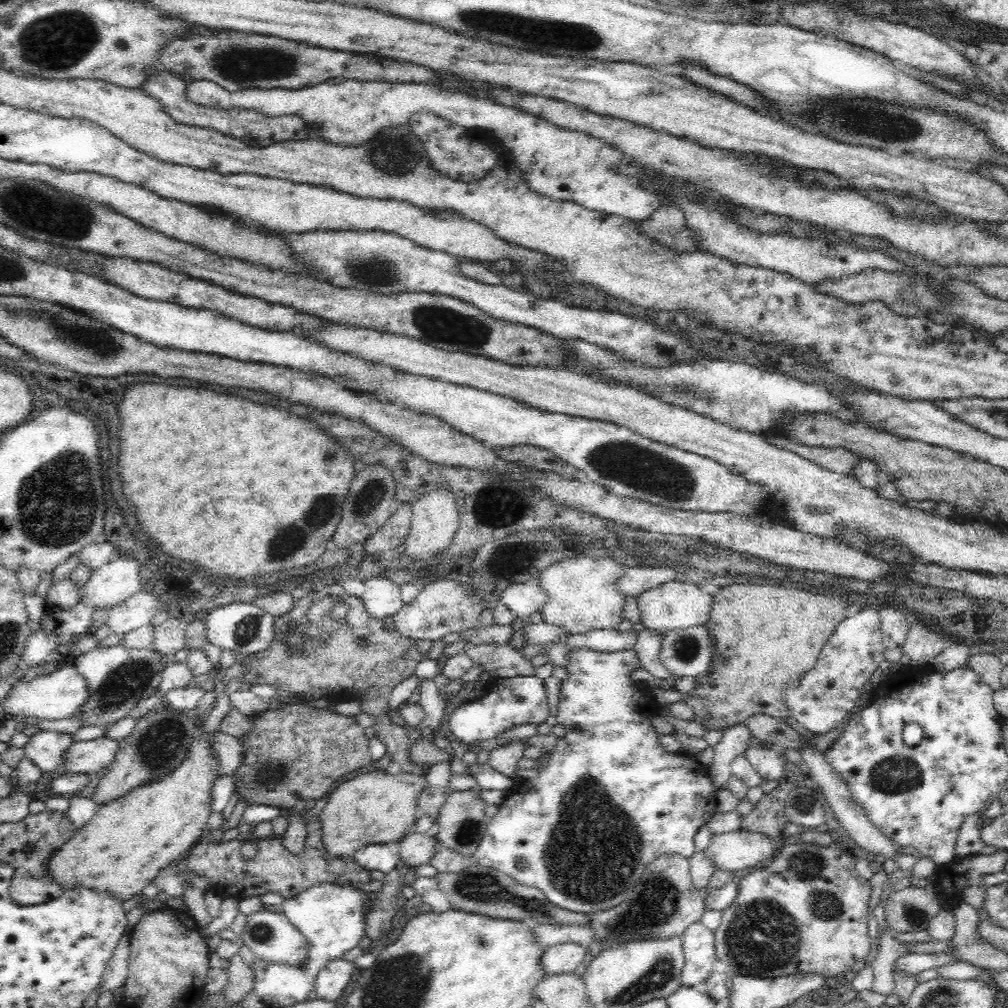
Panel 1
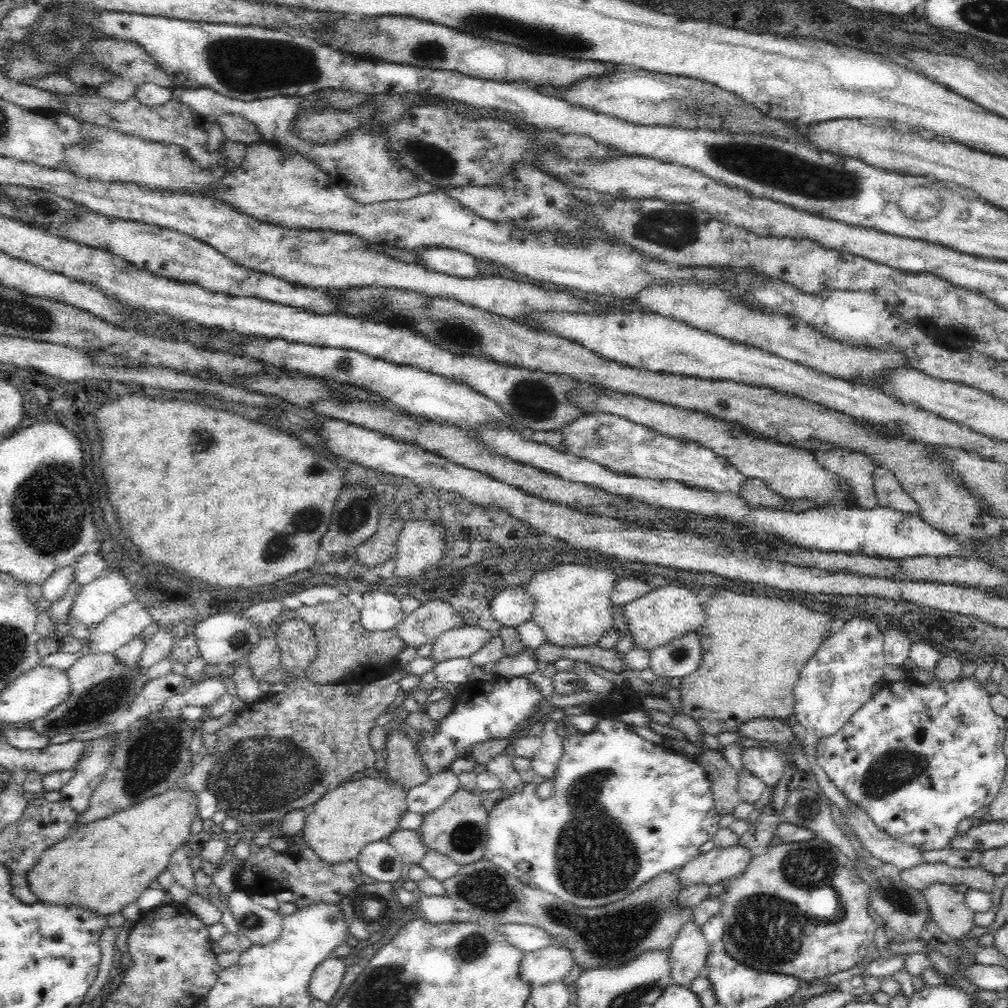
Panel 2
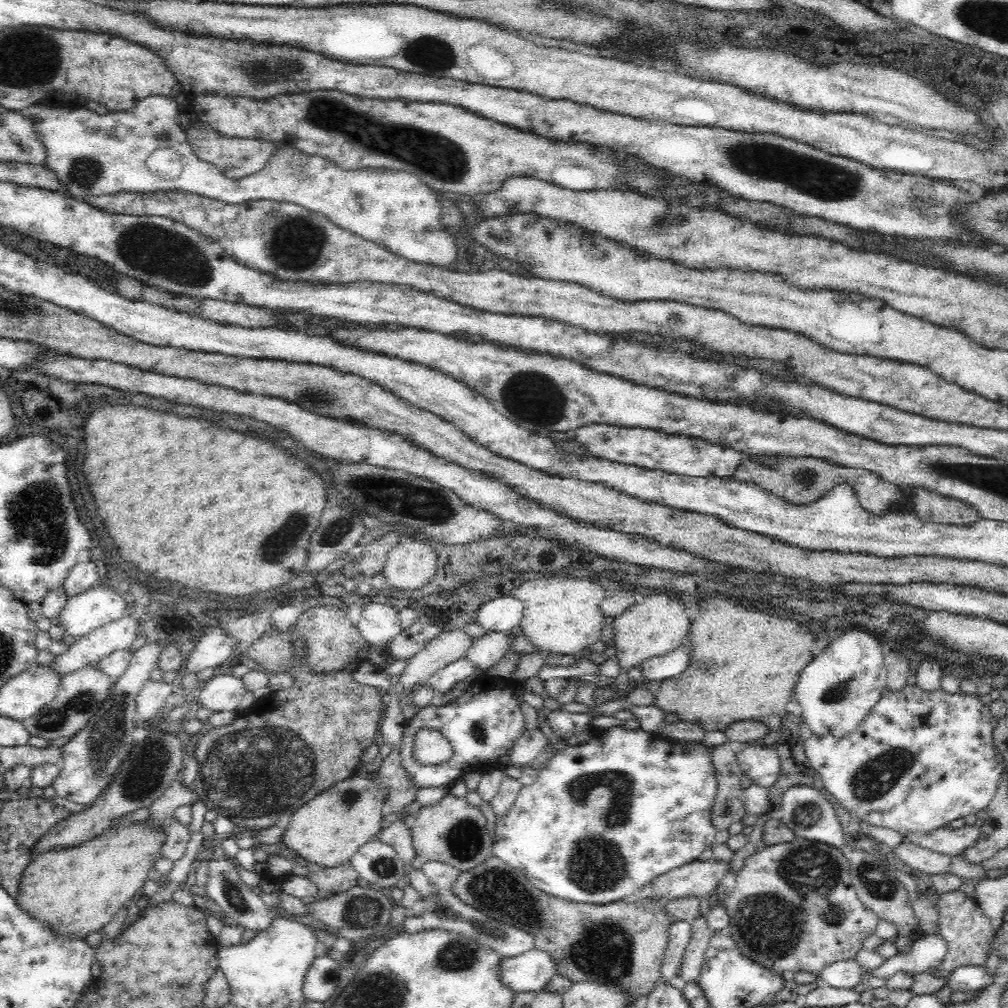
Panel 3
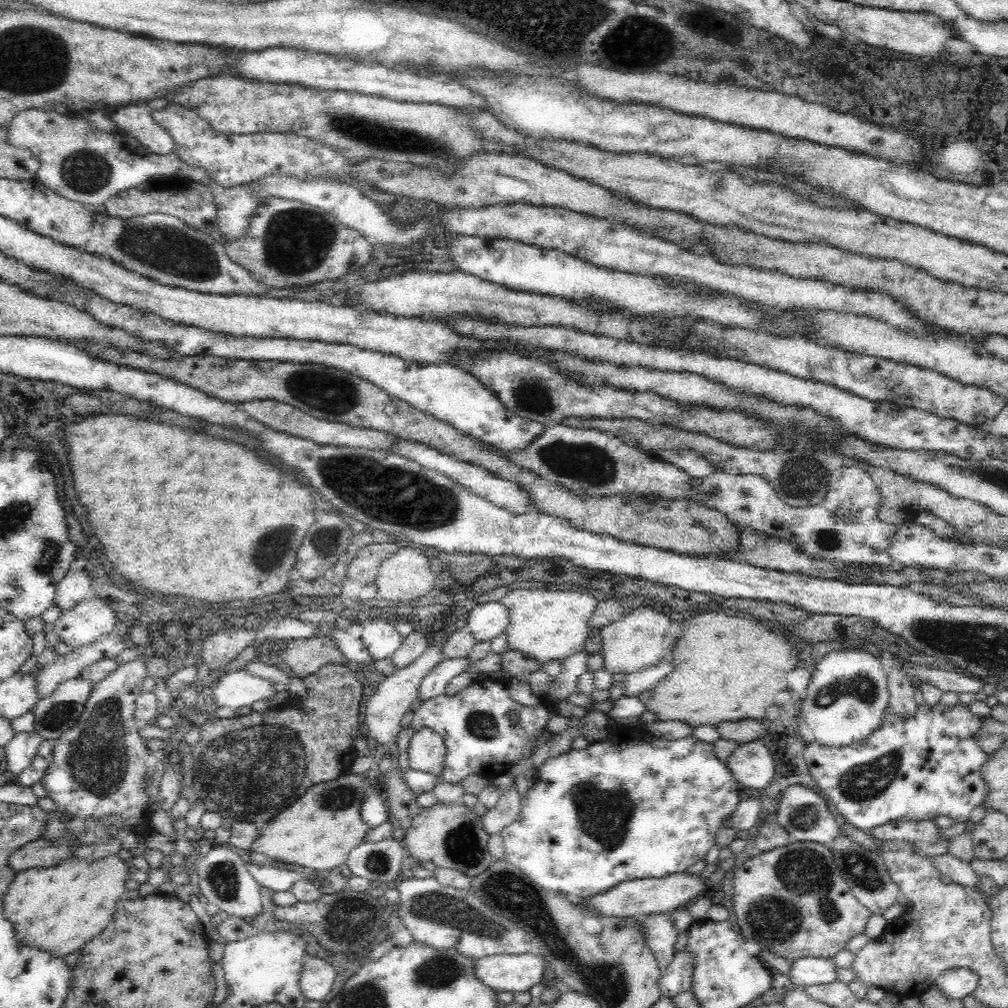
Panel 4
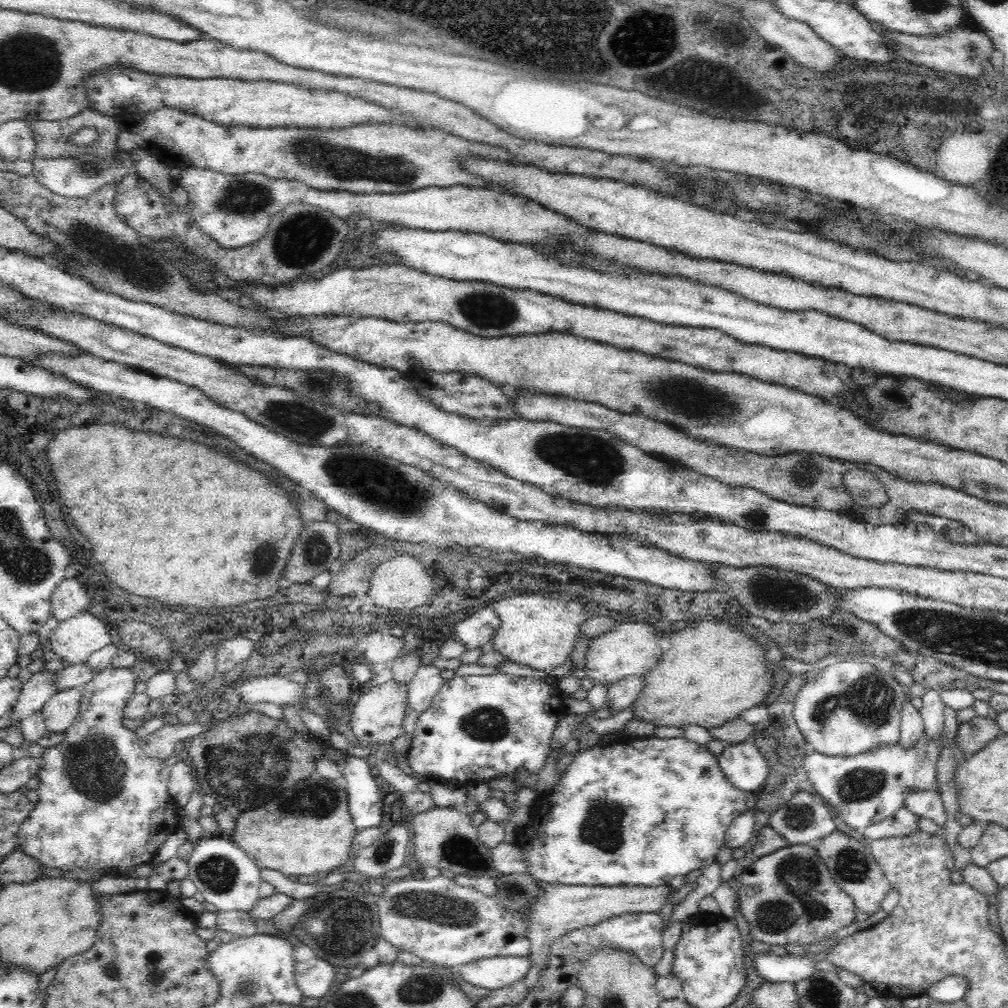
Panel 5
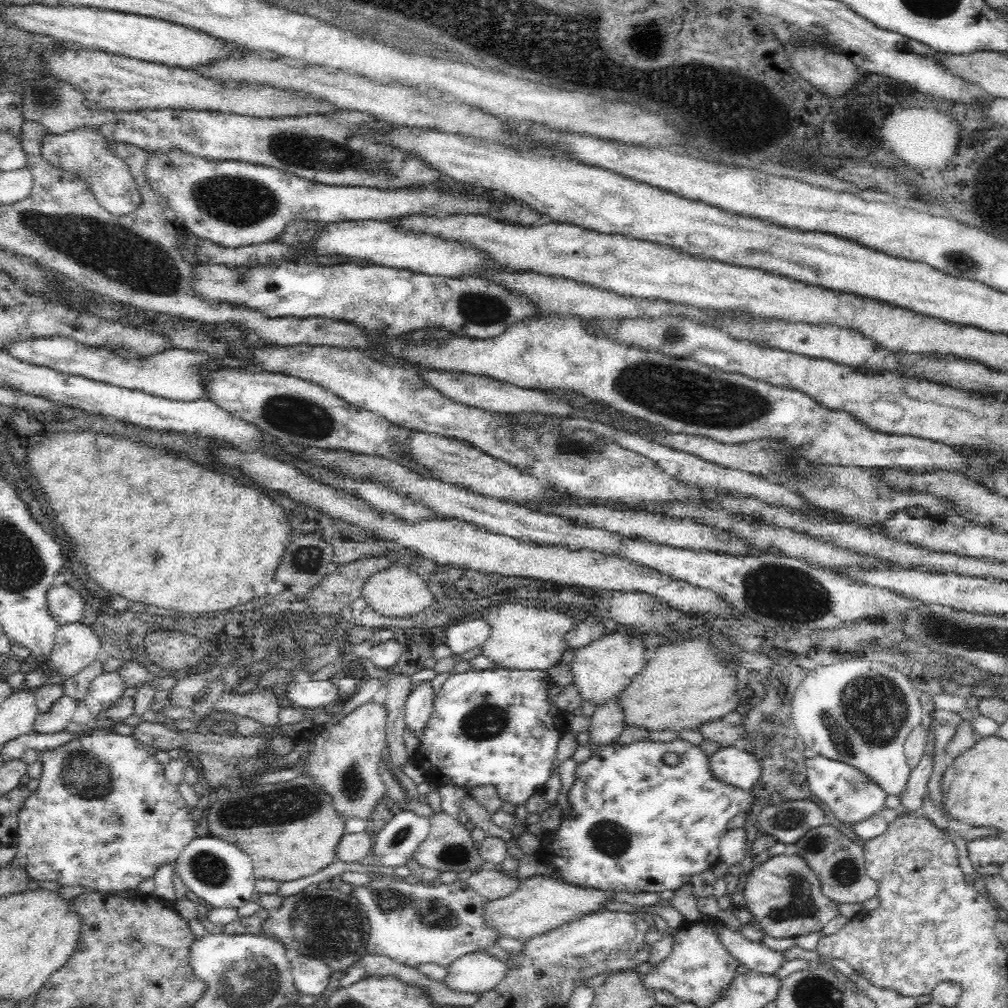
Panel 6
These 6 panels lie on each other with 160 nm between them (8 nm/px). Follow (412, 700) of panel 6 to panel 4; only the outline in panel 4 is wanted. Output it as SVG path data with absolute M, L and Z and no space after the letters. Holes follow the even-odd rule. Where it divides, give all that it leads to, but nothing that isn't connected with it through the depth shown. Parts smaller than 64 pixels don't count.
M453 658L444 659L438 662L432 670L428 670L424 674L424 678L420 680L418 686L417 698L424 702L425 700L432 699L446 694L448 683L454 676L458 676L460 672L466 671L469 660L467 658Z

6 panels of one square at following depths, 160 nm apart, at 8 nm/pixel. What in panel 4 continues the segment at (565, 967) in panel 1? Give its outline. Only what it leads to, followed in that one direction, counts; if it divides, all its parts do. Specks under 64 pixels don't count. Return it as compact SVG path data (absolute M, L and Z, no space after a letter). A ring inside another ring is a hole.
M539 953L492 955L476 959L472 969L476 979L493 991L529 992L542 979L545 961Z

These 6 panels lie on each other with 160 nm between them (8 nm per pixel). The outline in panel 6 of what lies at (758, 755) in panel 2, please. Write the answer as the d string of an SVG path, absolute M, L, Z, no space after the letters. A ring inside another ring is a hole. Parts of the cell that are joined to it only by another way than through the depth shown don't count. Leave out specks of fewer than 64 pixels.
M740 746L723 747L709 756L708 767L714 778L724 784L750 790L760 776L758 762Z

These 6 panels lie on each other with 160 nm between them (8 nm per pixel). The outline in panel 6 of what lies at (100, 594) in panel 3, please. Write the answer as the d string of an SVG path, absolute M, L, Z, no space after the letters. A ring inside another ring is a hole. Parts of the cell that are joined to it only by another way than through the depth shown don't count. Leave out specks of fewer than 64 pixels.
M84 622L59 627L51 652L51 666L62 680L75 677L100 654L100 641Z

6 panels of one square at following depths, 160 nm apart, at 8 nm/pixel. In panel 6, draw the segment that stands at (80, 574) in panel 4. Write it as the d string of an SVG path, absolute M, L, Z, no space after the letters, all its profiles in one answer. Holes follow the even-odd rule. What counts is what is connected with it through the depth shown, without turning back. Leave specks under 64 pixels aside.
M64 584L59 586L50 585L47 590L46 600L50 614L60 627L68 623L82 621L84 600L70 586L64 586Z

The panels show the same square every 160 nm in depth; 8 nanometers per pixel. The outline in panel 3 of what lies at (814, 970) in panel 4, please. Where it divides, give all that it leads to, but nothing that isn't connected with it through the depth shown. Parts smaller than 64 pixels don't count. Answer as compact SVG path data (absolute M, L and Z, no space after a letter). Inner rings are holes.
M852 959L840 960L824 966L822 970L814 972L814 975L818 978L820 985L827 984L839 989L853 989L860 982L862 970L863 968Z

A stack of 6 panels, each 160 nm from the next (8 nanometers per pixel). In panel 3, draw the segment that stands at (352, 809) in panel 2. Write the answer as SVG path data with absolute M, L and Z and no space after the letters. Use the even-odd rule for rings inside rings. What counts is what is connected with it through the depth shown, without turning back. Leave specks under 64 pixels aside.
M352 775L328 786L312 800L302 804L287 818L280 842L308 864L334 868L352 858L382 828L382 812L388 808L384 793L368 777Z

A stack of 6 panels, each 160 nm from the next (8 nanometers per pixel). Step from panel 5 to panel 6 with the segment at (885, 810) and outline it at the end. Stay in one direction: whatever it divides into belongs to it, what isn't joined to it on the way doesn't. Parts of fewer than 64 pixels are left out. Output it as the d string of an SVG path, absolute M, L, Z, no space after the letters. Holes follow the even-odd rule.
M814 756L808 758L806 762L806 774L808 774L808 784L812 788L812 792L830 808L832 814L844 824L851 824L870 818L872 814L876 814L878 810L885 808L884 798L886 793L870 780L866 774L860 770L822 756Z

